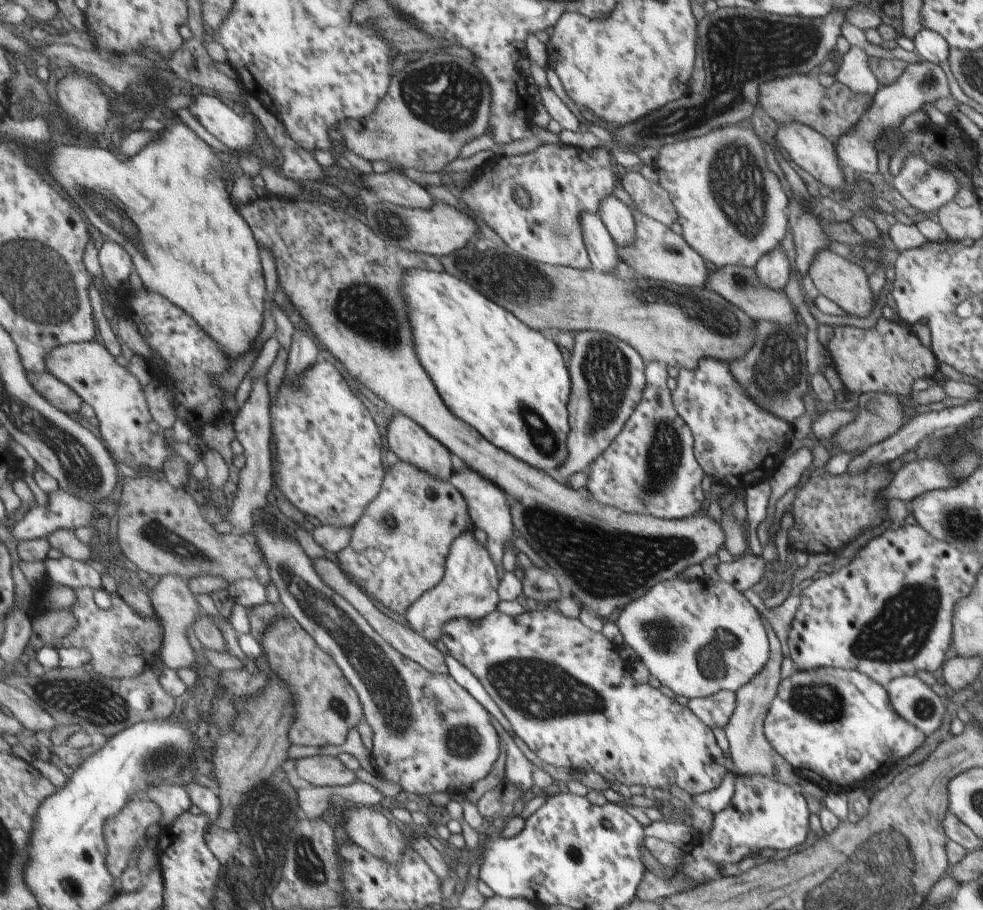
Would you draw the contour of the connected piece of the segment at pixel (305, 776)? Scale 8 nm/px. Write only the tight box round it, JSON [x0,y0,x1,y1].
[295,755,357,786]

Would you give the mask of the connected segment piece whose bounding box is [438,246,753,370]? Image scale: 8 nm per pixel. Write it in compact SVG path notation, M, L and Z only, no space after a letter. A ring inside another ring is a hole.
M493 246L485 252L479 252L473 247L465 247L461 250L456 250L453 254L440 256L438 257L438 260L440 260L440 264L444 266L445 272L460 278L460 280L465 281L466 284L472 285L473 288L478 288L477 292L488 297L490 301L494 300L495 304L502 304L502 307L504 309L508 309L510 313L514 314L514 316L520 316L520 320L522 320L524 324L530 324L530 328L538 328L538 330L542 330L542 332L554 332L554 328L558 328L558 332L562 332L562 330L568 330L568 332L580 332L580 330L602 330L602 332L612 334L612 336L616 336L616 338L622 340L622 342L630 344L630 346L640 354L640 357L644 358L644 360L648 360L648 362L660 362L677 369L696 370L696 368L698 368L698 364L700 364L702 360L720 360L720 362L726 362L726 364L733 363L734 360L742 360L742 358L746 356L746 352L750 352L750 348L753 348L753 344L750 344L750 346L746 348L744 340L738 336L740 326L738 326L738 320L736 320L736 316L734 316L734 314L730 314L724 306L712 304L708 298L700 298L698 294L694 294L693 289L679 287L678 284L659 283L658 280L645 278L622 280L622 276L598 272L593 268L588 270L577 270L569 267L552 266L550 264L536 264L524 259L522 256L519 256L512 251L508 251L506 248L495 248Z

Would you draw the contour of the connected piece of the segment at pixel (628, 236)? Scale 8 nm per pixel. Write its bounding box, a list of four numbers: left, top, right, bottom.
[598,196,637,248]

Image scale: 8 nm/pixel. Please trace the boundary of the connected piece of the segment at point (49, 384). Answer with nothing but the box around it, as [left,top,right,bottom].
[29,372,85,412]

